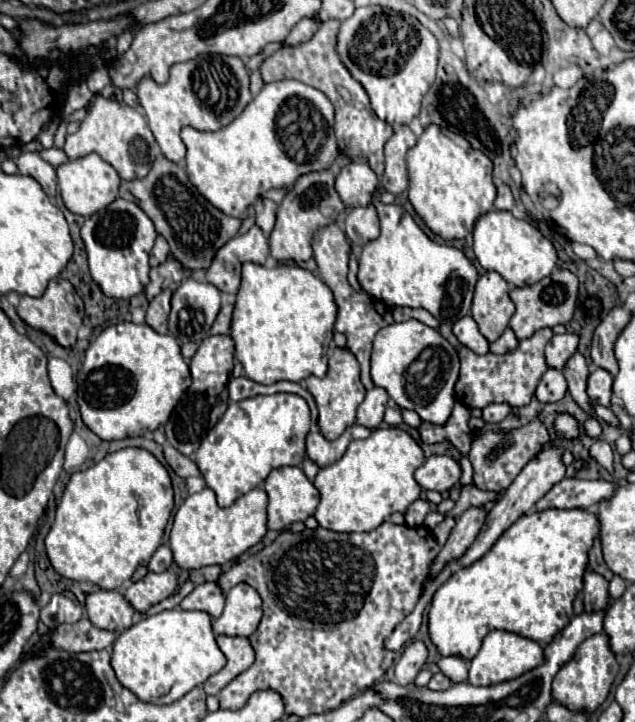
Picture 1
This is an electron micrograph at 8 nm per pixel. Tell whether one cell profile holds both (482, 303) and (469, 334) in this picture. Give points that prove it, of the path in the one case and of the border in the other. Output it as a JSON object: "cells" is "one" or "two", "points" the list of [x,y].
{"cells":"two","points":[[470,315],[473,317],[473,320],[475,320],[475,322],[477,323],[479,332],[487,339],[487,342],[490,343]]}

